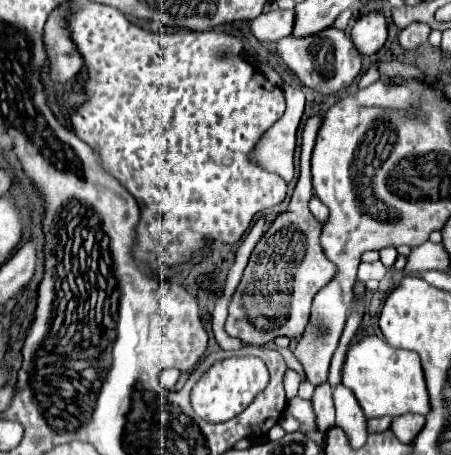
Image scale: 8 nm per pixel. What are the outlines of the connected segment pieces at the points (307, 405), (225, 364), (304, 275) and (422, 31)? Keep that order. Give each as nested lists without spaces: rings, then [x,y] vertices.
[[[293,398],[287,402],[287,412],[293,414],[297,420],[301,420],[303,428],[301,432],[311,432],[315,430],[315,414],[313,414],[313,408],[311,408],[311,402],[309,400],[303,400],[303,398]]]
[[[257,357],[253,358],[225,358],[215,362],[209,370],[203,372],[203,376],[195,382],[191,390],[191,406],[197,416],[201,416],[207,422],[219,424],[235,418],[241,414],[251,400],[255,398],[267,386],[269,376],[267,368]]]
[[[321,116],[307,120],[303,128],[301,150],[301,176],[297,180],[289,210],[277,216],[271,228],[255,246],[245,274],[229,302],[229,316],[225,330],[231,338],[239,338],[247,346],[263,346],[277,336],[301,338],[311,314],[313,296],[335,276],[337,266],[323,256],[319,246],[321,224],[309,212],[309,198],[313,196],[311,184],[311,152],[321,126]]]
[[[423,22],[409,24],[407,28],[403,28],[399,32],[399,46],[403,50],[417,50],[423,42],[427,42],[429,32],[431,32],[431,28],[427,24],[423,24]]]

